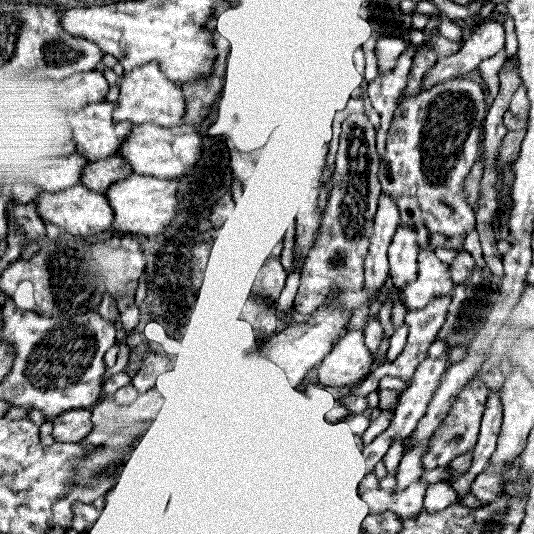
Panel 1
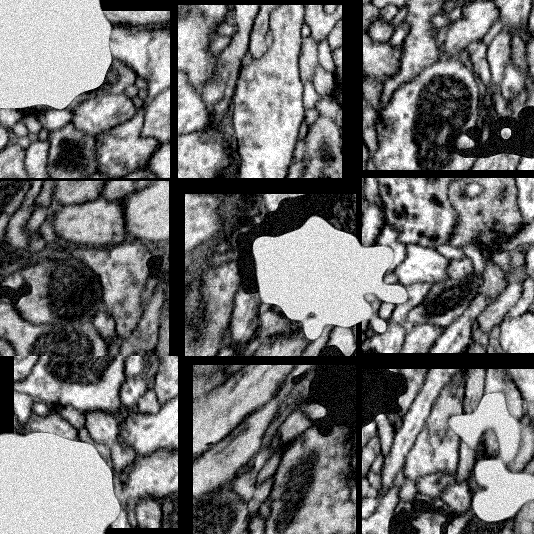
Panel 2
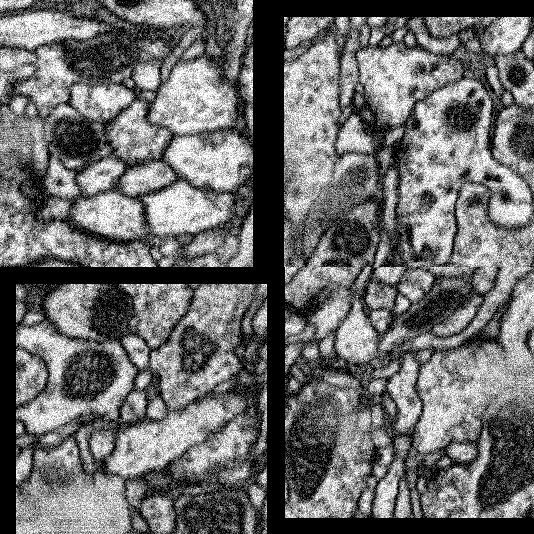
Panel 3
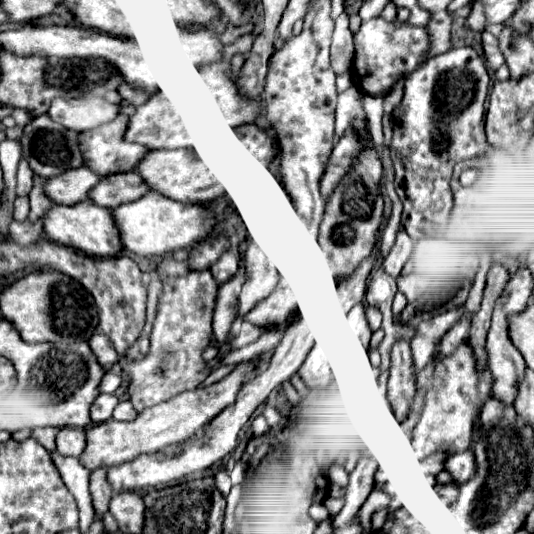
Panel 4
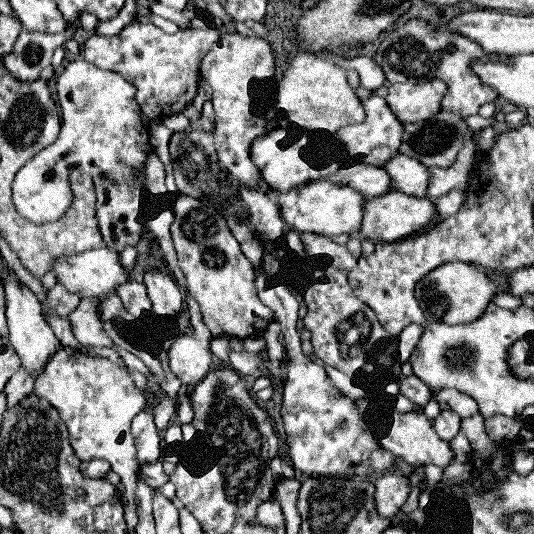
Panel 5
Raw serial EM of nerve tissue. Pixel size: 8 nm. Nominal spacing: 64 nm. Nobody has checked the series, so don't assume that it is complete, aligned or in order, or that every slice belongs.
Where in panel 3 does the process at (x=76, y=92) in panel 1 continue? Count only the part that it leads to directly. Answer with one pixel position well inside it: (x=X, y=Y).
(x=100, y=103)

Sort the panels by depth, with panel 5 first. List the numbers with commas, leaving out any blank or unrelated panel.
5, 3, 4, 2, 1

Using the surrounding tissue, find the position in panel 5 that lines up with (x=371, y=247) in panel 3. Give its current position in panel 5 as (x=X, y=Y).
(x=179, y=231)

